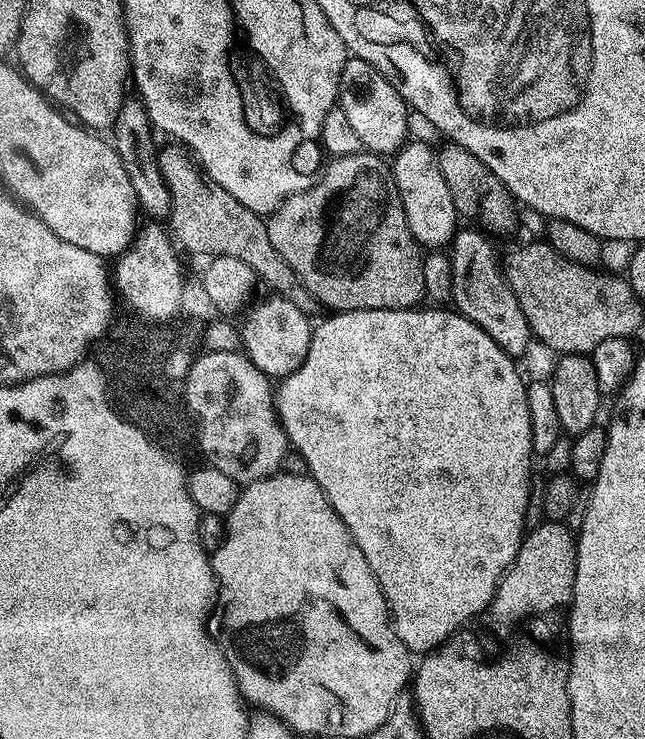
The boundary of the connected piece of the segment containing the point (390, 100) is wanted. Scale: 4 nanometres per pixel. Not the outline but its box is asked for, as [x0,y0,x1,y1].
[338,58,410,154]

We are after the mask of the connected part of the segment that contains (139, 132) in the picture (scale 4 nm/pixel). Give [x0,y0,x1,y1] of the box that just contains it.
[110,98,170,218]

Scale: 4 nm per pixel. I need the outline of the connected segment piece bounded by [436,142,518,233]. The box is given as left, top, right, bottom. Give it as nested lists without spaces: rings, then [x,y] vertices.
[[[444,142],[438,148],[436,161],[438,170],[442,170],[442,178],[446,178],[446,186],[450,186],[450,198],[454,198],[457,213],[468,219],[465,221],[475,222],[493,233],[508,232],[517,227],[517,203],[508,187],[497,178],[494,170],[490,170],[490,166],[486,166],[486,162],[474,158],[470,150],[451,142]]]

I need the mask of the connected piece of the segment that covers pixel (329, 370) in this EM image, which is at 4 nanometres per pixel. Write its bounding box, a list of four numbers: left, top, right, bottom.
[274,306,534,654]

